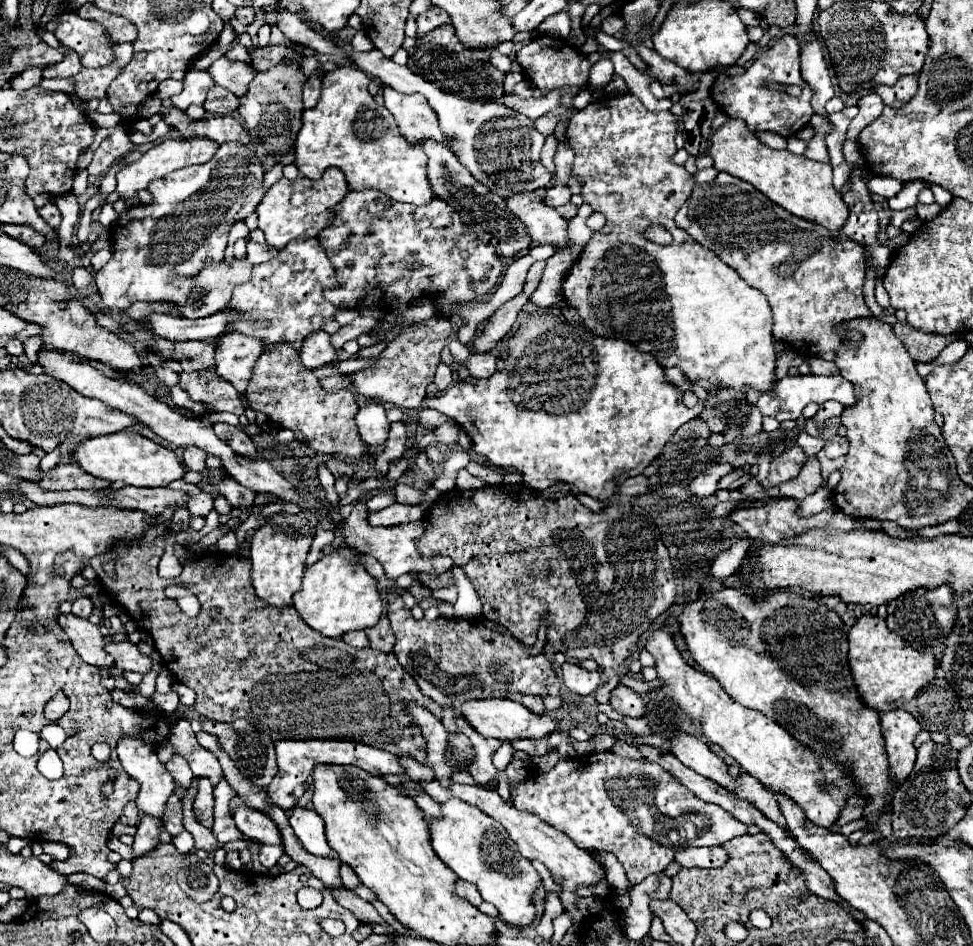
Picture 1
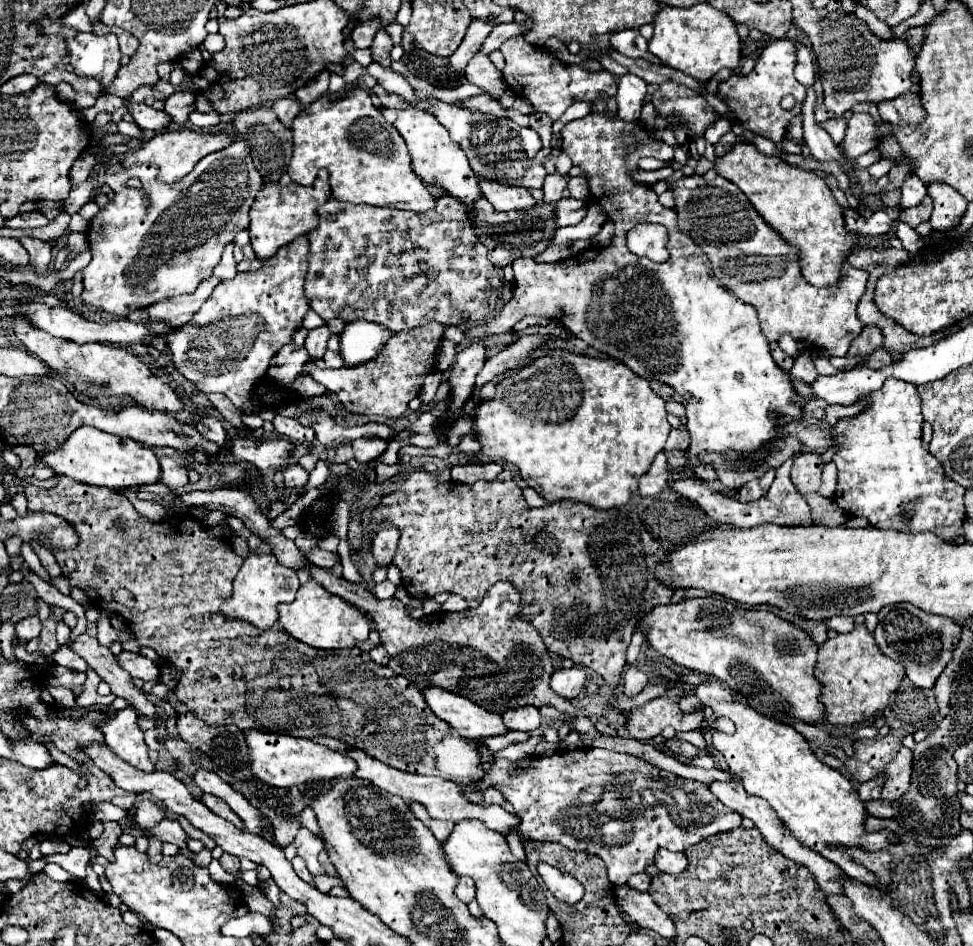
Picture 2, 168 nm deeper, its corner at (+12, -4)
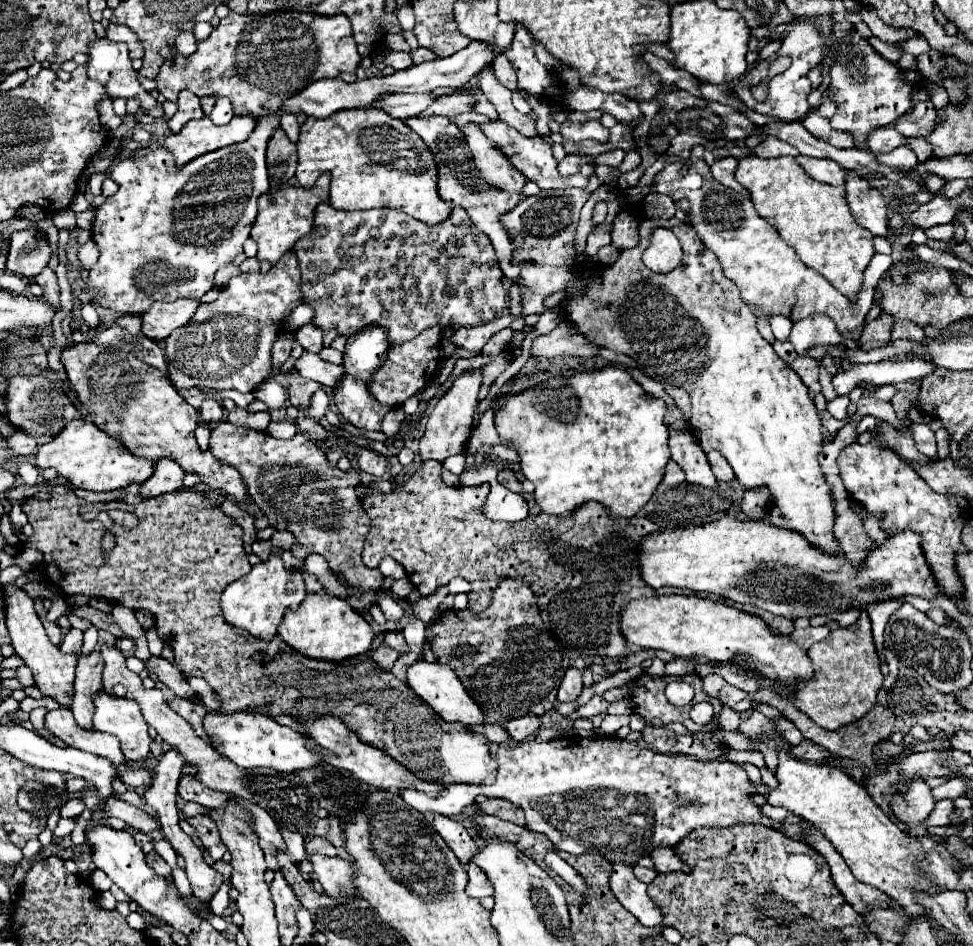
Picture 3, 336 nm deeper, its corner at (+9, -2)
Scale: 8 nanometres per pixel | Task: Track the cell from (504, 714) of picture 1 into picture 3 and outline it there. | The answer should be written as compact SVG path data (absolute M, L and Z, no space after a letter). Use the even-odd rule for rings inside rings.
M417 660L409 670L407 670L407 682L409 686L447 722L459 722L463 726L475 726L475 724L485 724L485 716L481 708L471 700L463 684L459 682L457 674L451 668L443 668L441 664L435 662L425 662Z

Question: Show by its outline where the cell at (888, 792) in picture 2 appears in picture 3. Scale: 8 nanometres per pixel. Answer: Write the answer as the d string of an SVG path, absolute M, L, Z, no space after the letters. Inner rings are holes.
M913 778L907 784L907 790L893 794L891 800L891 810L897 820L907 822L909 826L921 824L933 812L933 806L935 800L931 796L931 788L921 778Z

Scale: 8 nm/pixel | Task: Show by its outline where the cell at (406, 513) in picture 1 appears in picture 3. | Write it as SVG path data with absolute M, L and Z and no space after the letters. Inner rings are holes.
M385 556L385 560L379 562L379 570L381 570L383 576L391 576L393 580L405 578L405 570L403 570L403 566L401 566L397 560L393 560L391 556Z

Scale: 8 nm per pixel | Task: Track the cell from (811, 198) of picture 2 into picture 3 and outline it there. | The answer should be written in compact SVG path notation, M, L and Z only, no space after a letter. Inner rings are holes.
M751 154L739 160L735 180L749 190L757 214L775 226L779 238L797 252L805 266L817 270L841 294L857 300L863 270L875 250L871 244L873 234L853 218L843 186L813 180L793 156L759 158Z

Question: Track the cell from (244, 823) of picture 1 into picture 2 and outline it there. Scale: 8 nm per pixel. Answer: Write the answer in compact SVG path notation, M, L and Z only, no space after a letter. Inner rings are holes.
M202 794L202 796L200 796L200 802L202 802L202 804L206 804L214 814L218 814L218 816L222 816L224 820L232 822L234 826L244 828L244 826L242 826L242 820L240 820L232 810L230 810L230 806L228 806L228 804L226 804L226 802L222 802L220 798L210 796L210 794Z

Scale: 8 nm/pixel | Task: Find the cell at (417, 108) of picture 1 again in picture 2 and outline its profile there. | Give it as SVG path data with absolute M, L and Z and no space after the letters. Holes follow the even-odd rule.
M382 108L382 116L406 140L410 156L412 156L412 166L414 166L414 172L418 174L418 178L422 182L426 182L428 186L442 188L450 196L460 198L460 202L468 210L472 210L474 202L478 198L482 198L482 190L478 186L476 174L470 170L470 164L468 164L468 158L466 158L464 150L456 142L450 140L448 130L432 114L428 114L424 110L418 110L418 108L406 108L406 110Z

